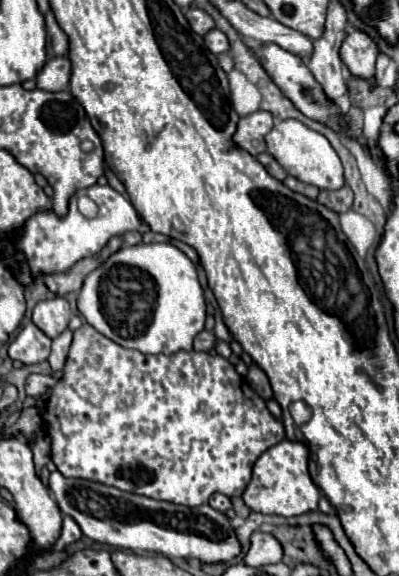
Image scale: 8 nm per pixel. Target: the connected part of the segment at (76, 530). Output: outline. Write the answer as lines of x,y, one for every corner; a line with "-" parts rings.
66,514
62,516
62,530
60,530
60,538
54,542
56,550
64,550
66,546
70,546
72,542
82,538
82,530
80,526
76,526
76,522
72,522
72,518
68,518

